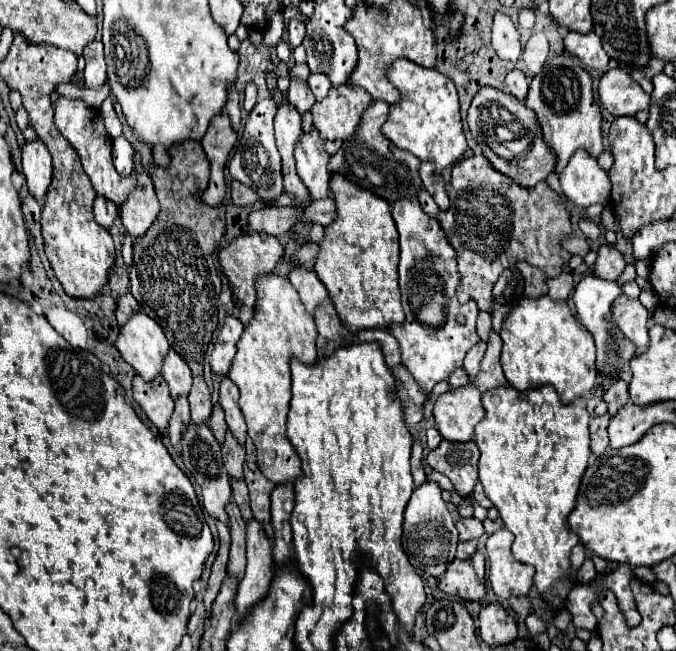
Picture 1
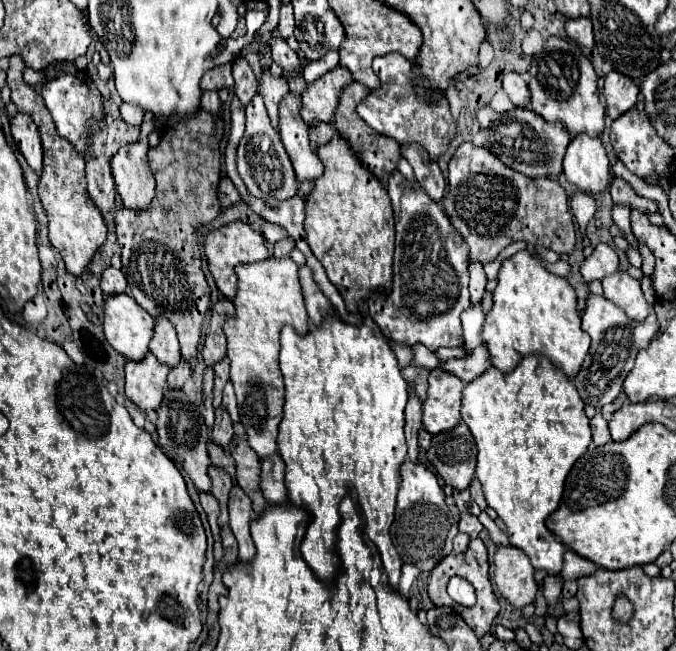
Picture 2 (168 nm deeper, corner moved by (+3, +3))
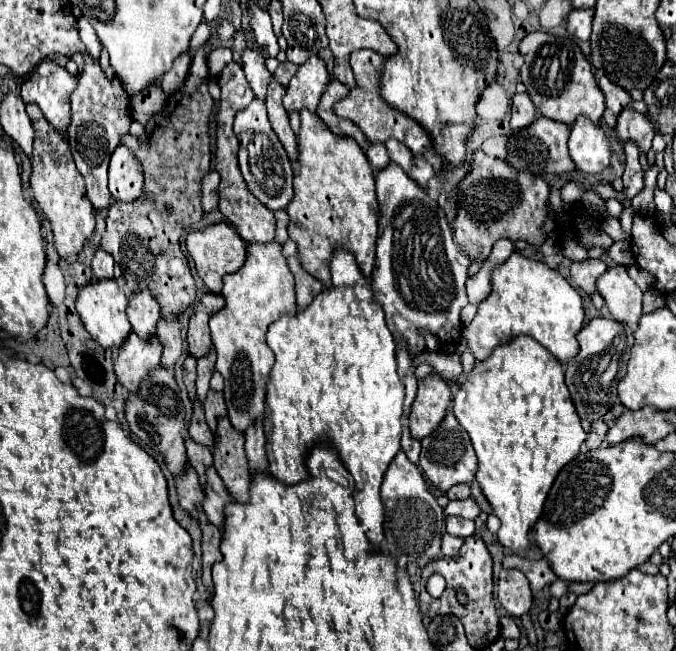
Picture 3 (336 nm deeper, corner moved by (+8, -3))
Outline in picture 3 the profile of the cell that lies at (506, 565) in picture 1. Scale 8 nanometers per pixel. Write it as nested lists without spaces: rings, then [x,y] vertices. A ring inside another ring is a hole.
[[[503,569],[497,583],[497,597],[511,617],[521,617],[533,605],[527,577],[517,569]]]

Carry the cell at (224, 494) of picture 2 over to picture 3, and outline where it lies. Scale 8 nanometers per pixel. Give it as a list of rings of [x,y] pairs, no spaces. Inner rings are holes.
[[[185,439],[185,447],[187,447],[187,457],[191,461],[191,467],[197,471],[199,479],[201,479],[201,485],[205,485],[205,469],[211,467],[213,463],[213,457],[211,457],[211,451],[199,443],[195,443],[193,439]]]

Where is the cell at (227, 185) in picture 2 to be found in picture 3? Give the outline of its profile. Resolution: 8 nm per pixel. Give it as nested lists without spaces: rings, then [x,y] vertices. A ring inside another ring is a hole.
[[[209,171],[201,179],[201,205],[203,205],[203,211],[207,213],[217,209],[217,187],[219,187],[219,173]]]

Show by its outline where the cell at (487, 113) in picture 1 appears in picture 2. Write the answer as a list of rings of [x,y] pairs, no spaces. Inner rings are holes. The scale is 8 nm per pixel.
[[[482,105],[476,111],[476,119],[482,131],[490,135],[490,141],[486,143],[486,147],[510,169],[516,169],[526,177],[556,179],[560,175],[562,159],[570,143],[570,137],[566,129],[562,129],[562,125],[548,123],[528,107],[514,107],[508,113],[498,113],[490,105]]]

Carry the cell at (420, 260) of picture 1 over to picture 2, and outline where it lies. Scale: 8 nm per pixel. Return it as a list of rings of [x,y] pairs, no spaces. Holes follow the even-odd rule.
[[[402,173],[390,177],[388,195],[396,219],[394,279],[388,297],[376,293],[368,299],[370,317],[382,333],[404,345],[422,343],[430,351],[438,347],[462,347],[460,313],[470,307],[466,247],[450,225],[440,203],[432,201],[418,183],[410,183]]]

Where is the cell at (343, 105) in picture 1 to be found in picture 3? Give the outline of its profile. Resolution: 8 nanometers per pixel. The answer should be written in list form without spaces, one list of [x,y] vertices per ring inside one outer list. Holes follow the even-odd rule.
[[[311,55],[305,63],[299,65],[297,73],[287,85],[287,93],[283,95],[283,105],[287,111],[301,111],[309,109],[315,111],[319,97],[327,83],[331,81],[331,75],[319,55]]]

